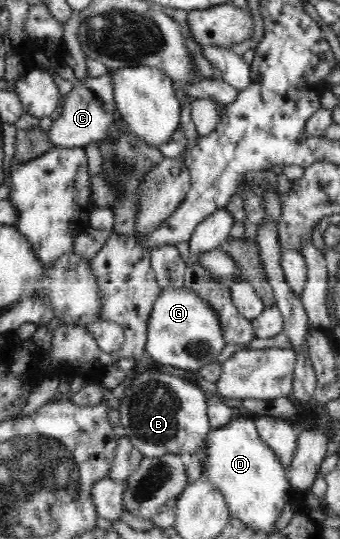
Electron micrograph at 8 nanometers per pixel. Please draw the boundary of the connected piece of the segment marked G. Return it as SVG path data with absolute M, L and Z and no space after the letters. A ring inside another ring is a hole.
M164 288L154 301L147 328L145 351L163 365L198 371L208 363L216 363L226 342L222 338L221 318L196 293L183 288Z

